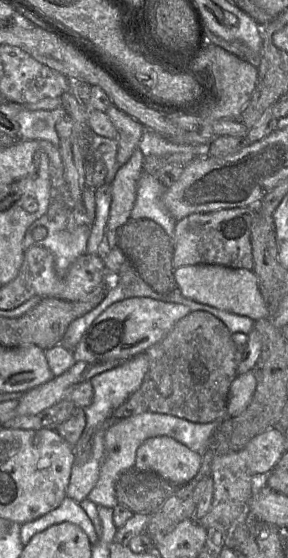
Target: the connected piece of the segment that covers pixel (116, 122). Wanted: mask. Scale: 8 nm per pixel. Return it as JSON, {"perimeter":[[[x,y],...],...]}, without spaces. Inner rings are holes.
{"perimeter":[[[111,105],[106,114],[118,131],[117,162],[125,164],[134,153],[142,137],[145,127],[116,106]]]}

